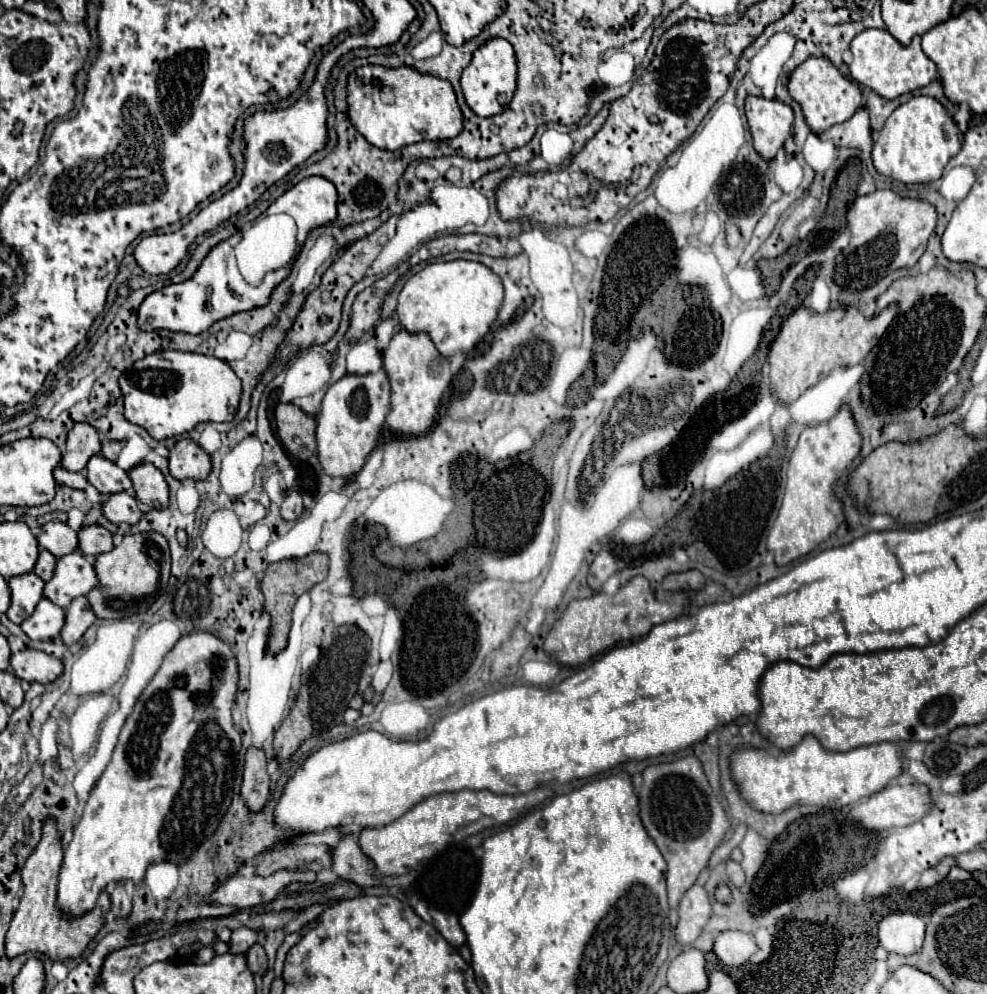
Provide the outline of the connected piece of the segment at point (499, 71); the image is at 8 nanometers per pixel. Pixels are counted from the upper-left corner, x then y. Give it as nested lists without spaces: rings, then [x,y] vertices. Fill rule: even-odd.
[[[495,37],[493,41],[487,41],[481,49],[477,49],[477,53],[473,53],[471,65],[461,75],[461,89],[465,95],[465,103],[479,117],[493,117],[503,113],[513,99],[515,87],[517,87],[515,53],[513,53],[513,47],[499,37]]]

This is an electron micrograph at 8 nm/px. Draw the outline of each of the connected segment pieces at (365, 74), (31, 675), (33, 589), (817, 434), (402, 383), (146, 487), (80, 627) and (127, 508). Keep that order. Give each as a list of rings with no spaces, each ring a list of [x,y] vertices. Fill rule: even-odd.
[[[377,65],[359,67],[349,75],[349,119],[357,131],[375,147],[385,151],[397,151],[405,145],[419,141],[443,141],[453,139],[463,131],[463,113],[457,105],[453,87],[449,81],[423,75],[411,67],[385,69]],[[389,89],[395,95],[393,105],[381,101],[381,91]]]
[[[25,649],[21,653],[11,655],[13,673],[23,681],[37,681],[37,683],[51,683],[63,673],[63,661],[51,657],[43,651]]]
[[[25,573],[21,577],[11,577],[11,607],[7,611],[7,617],[21,625],[27,617],[33,615],[37,603],[43,597],[43,581],[35,573]]]
[[[843,405],[841,411],[827,423],[819,423],[801,433],[799,443],[789,459],[783,505],[767,537],[767,549],[773,551],[773,559],[779,567],[811,553],[843,523],[843,509],[833,497],[831,485],[859,455],[859,445],[861,435],[847,405]]]
[[[401,329],[389,343],[389,349],[383,355],[383,367],[387,371],[387,379],[391,385],[391,413],[385,421],[389,431],[405,435],[405,437],[417,437],[427,433],[439,413],[441,395],[451,383],[451,369],[449,361],[445,361],[429,335],[419,333],[411,335]]]
[[[149,463],[137,465],[137,469],[129,471],[129,477],[133,481],[135,497],[149,505],[151,509],[167,509],[169,507],[169,485],[163,477],[163,473]]]
[[[77,597],[77,601],[73,601],[73,605],[65,611],[65,627],[61,631],[63,641],[67,645],[77,643],[95,621],[97,621],[97,617],[95,617],[87,597]]]
[[[129,493],[111,495],[109,501],[103,503],[103,513],[115,525],[135,525],[143,517],[143,511],[137,507],[137,499]]]

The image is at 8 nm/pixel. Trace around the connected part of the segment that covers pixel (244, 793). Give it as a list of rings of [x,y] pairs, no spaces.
[[[247,749],[245,773],[241,783],[241,797],[249,811],[261,811],[269,799],[269,775],[267,761],[261,749]]]

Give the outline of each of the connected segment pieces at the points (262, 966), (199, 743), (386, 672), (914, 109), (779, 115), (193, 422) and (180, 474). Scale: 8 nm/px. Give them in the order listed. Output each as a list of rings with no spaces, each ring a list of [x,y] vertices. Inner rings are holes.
[[[257,943],[247,951],[247,965],[254,974],[265,974],[268,969],[268,960],[263,945]]]
[[[195,631],[191,635],[185,635],[163,659],[163,665],[159,667],[159,671],[155,673],[155,677],[151,679],[151,683],[147,685],[147,689],[143,691],[143,695],[139,697],[137,705],[133,707],[133,713],[127,717],[123,731],[119,735],[119,741],[115,745],[113,757],[105,769],[105,773],[101,775],[99,783],[93,787],[83,815],[77,823],[77,827],[73,829],[73,839],[65,849],[65,857],[63,857],[63,865],[59,871],[59,885],[57,885],[57,907],[63,915],[69,917],[83,917],[85,913],[89,913],[95,903],[97,897],[103,889],[107,889],[107,885],[111,883],[125,883],[125,881],[133,881],[133,883],[141,883],[145,879],[145,871],[151,863],[159,863],[159,861],[169,861],[173,865],[183,865],[191,859],[193,851],[207,839],[211,837],[217,827],[219,821],[223,819],[223,815],[227,813],[229,805],[231,805],[231,797],[233,797],[233,781],[235,781],[235,769],[237,769],[237,761],[239,761],[239,753],[241,753],[241,735],[237,733],[237,729],[233,727],[231,721],[231,707],[235,701],[235,695],[239,691],[239,669],[237,669],[237,659],[233,655],[233,651],[227,647],[227,643],[223,643],[219,637],[211,635],[211,633],[203,633],[203,631]]]
[[[383,661],[377,665],[375,673],[373,673],[373,679],[371,679],[371,687],[375,689],[375,693],[383,693],[383,689],[387,687],[387,683],[391,681],[391,661]]]
[[[919,95],[911,97],[891,113],[873,145],[871,159],[875,169],[885,177],[893,177],[901,183],[931,183],[943,175],[945,165],[959,153],[959,149],[961,135],[945,107],[931,97]]]
[[[747,97],[745,115],[753,135],[755,151],[765,161],[771,161],[791,135],[793,109],[777,99]]]
[[[157,351],[149,357],[137,361],[129,371],[125,371],[119,379],[121,391],[125,395],[125,419],[141,425],[147,429],[147,433],[153,439],[171,439],[183,433],[193,431],[199,423],[205,421],[233,421],[239,399],[241,399],[241,379],[235,375],[235,371],[227,365],[227,361],[221,361],[217,357],[197,355],[197,353],[183,353],[183,351]]]
[[[181,439],[171,449],[169,469],[179,481],[205,479],[211,473],[211,457],[193,439]]]

